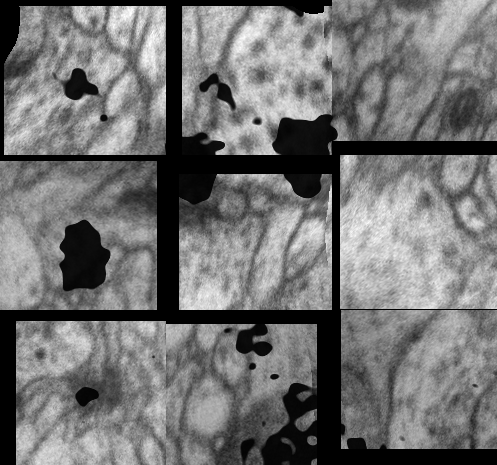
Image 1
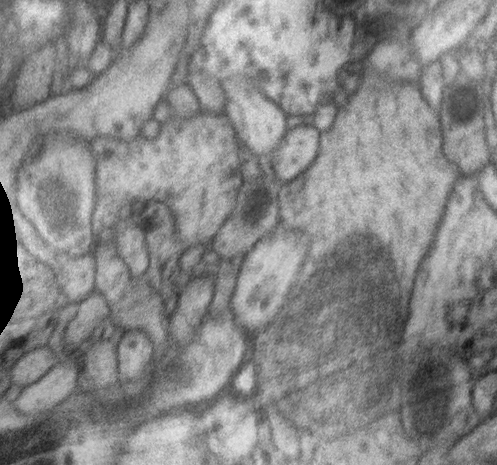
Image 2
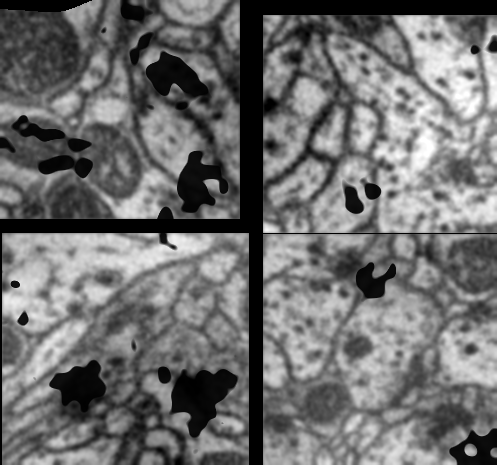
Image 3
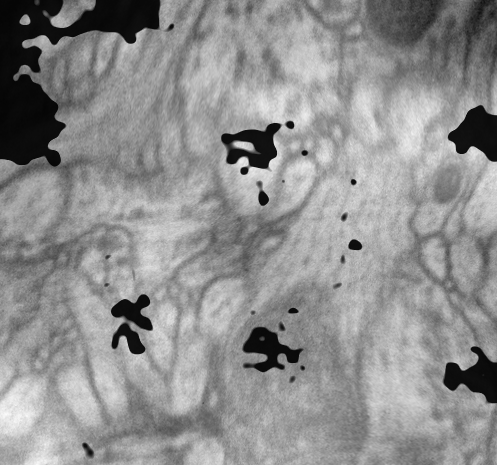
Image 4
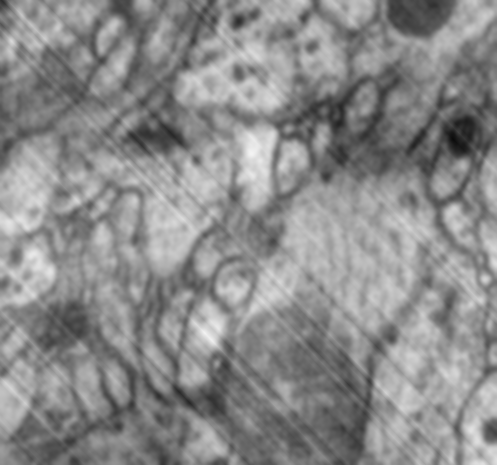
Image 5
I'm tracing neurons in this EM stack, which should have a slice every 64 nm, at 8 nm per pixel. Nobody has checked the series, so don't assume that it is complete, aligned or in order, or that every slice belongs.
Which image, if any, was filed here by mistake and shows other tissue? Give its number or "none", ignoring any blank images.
3

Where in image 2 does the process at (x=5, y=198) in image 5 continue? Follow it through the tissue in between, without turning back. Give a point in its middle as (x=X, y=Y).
(x=58, y=191)

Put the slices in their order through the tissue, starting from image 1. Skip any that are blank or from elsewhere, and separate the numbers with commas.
1, 5, 4, 2

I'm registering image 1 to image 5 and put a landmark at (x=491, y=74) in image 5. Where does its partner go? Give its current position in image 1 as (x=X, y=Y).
(x=496, y=45)

